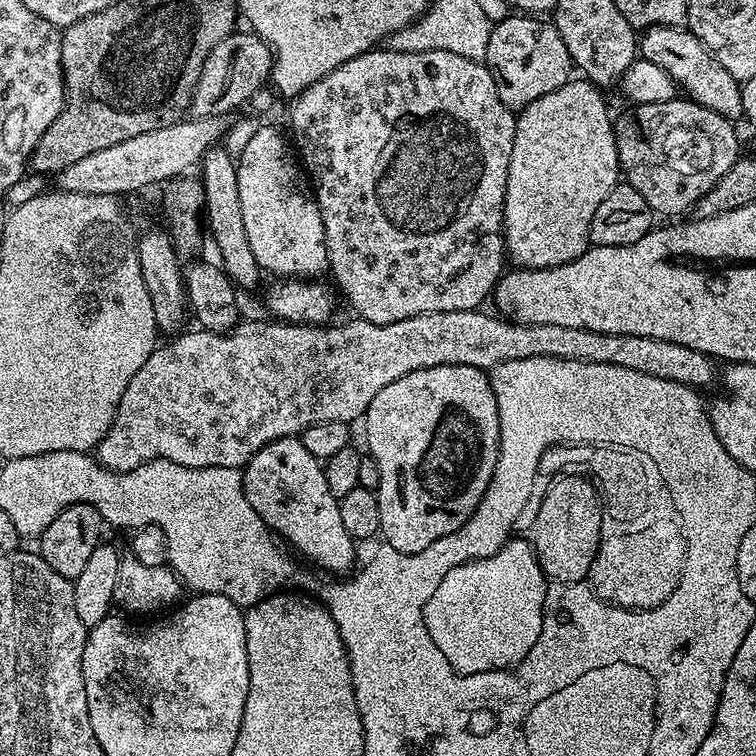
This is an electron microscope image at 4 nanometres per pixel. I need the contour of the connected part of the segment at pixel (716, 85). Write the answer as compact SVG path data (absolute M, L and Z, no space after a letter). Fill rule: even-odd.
M656 24L643 29L638 36L638 52L643 59L654 62L654 66L662 66L662 70L666 70L666 74L670 74L670 78L682 89L683 95L695 104L706 106L714 110L714 114L722 114L733 122L743 117L741 81L736 80L734 74L730 74L730 70L726 70L726 66L722 66L722 62L718 62L712 51L687 27L667 28Z

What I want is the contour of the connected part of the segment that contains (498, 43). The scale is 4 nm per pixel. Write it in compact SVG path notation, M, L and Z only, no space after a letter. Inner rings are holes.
M509 14L505 20L493 23L483 63L488 65L498 98L507 108L519 110L530 106L534 98L542 98L542 94L550 94L550 90L558 90L558 86L573 79L570 50L566 50L566 42L562 42L555 23L547 24L544 20L547 19L532 14Z

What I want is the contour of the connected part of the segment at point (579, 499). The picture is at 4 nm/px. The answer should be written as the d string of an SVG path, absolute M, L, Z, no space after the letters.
M567 473L555 477L532 520L530 539L539 565L549 581L556 584L583 583L591 573L596 550L601 539L601 504L595 483L582 476Z

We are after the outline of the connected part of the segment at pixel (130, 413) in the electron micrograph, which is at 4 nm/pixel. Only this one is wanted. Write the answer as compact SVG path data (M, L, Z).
M471 308L470 310L432 312L428 316L415 316L414 318L406 318L402 322L390 322L389 324L371 324L359 318L352 318L349 324L333 323L331 326L277 322L272 318L268 318L268 321L245 319L237 324L231 332L223 334L207 330L195 330L196 332L181 331L175 338L169 339L172 340L169 344L161 343L157 346L150 354L150 358L146 358L146 362L142 362L138 374L134 374L134 378L130 378L130 382L126 386L126 394L122 394L122 402L118 402L118 410L114 414L114 422L110 426L110 430L106 430L106 434L102 438L99 448L95 449L94 455L105 468L115 472L129 472L151 460L169 460L170 462L178 462L182 466L190 466L191 468L243 469L248 460L254 458L254 454L258 454L258 450L262 450L262 446L287 436L299 437L300 433L305 432L311 424L342 422L343 424L351 425L353 423L352 420L359 421L364 413L367 412L370 402L374 402L378 390L383 390L384 387L390 386L390 382L398 382L398 378L402 378L414 370L422 370L430 366L454 366L455 364L461 364L462 366L474 366L475 368L491 370L502 362L510 362L518 358L549 356L550 358L562 358L563 360L577 360L587 364L624 366L627 369L639 370L644 374L651 374L658 378L666 378L667 381L678 382L697 390L702 390L704 386L710 385L714 378L711 357L689 347L679 346L678 343L666 342L664 339L648 338L646 335L602 334L594 330L578 330L578 326L518 324L505 322L499 315L491 315L487 316L484 310Z

